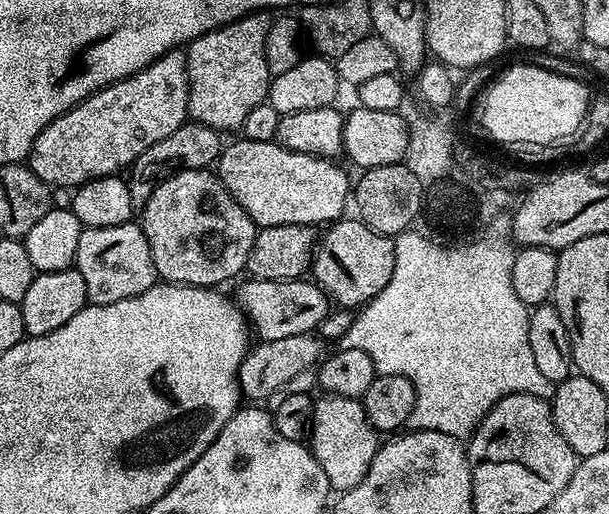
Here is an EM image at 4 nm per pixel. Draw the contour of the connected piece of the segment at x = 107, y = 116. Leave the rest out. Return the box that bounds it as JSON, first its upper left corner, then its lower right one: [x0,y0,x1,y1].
[28,49,188,188]

